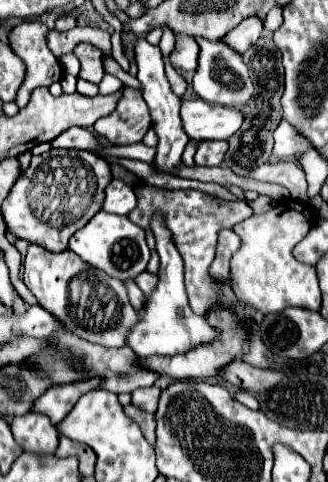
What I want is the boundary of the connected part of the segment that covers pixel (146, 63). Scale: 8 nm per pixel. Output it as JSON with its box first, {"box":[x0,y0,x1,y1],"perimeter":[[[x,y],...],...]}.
{"box":[134,38,189,173],"perimeter":[[[145,38],[138,39],[134,44],[135,61],[137,62],[137,79],[141,81],[141,95],[145,99],[145,103],[149,105],[151,117],[153,117],[153,129],[159,137],[159,145],[157,145],[157,169],[163,173],[171,173],[175,167],[181,165],[181,153],[189,141],[187,133],[183,131],[183,123],[179,117],[179,105],[181,99],[171,91],[171,85],[167,83],[165,71],[163,71],[163,57],[159,47],[153,47]]]}

